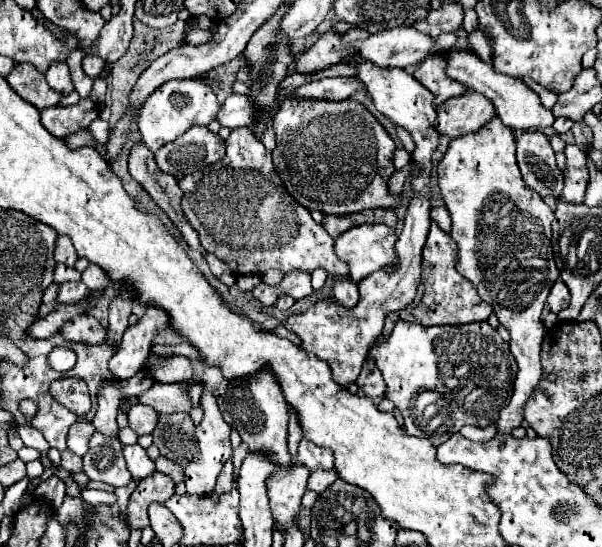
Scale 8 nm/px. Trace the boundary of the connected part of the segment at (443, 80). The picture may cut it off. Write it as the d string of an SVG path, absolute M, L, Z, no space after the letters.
M435 54L435 56L427 58L413 74L427 90L431 90L435 94L435 98L437 98L435 106L441 106L445 100L467 92L467 88L463 88L457 80L453 80L445 74L445 66L447 66L445 56Z

